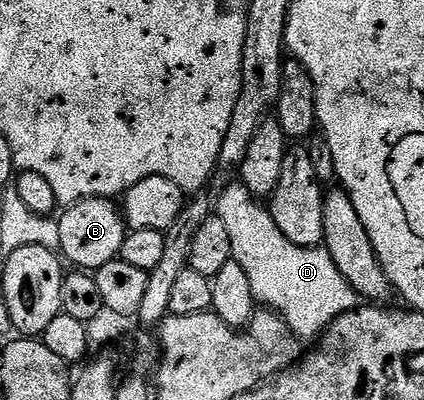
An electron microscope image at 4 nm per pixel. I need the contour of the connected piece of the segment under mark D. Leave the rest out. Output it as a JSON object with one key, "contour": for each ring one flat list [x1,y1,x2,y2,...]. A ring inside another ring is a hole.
{"contour":[[241,182,230,184,216,200,216,214,224,227,228,229,228,238,232,242,232,258,240,262,244,274,248,274,248,283,252,285,252,294,259,305,265,306,269,311,278,313,298,337,299,341,313,341,321,337,334,320,344,313,359,307,360,297,357,290,340,274,336,262,332,262,332,254,326,252,325,247,301,248,296,242,288,242,284,234,280,234,280,226,272,218,269,207,253,196]]}

